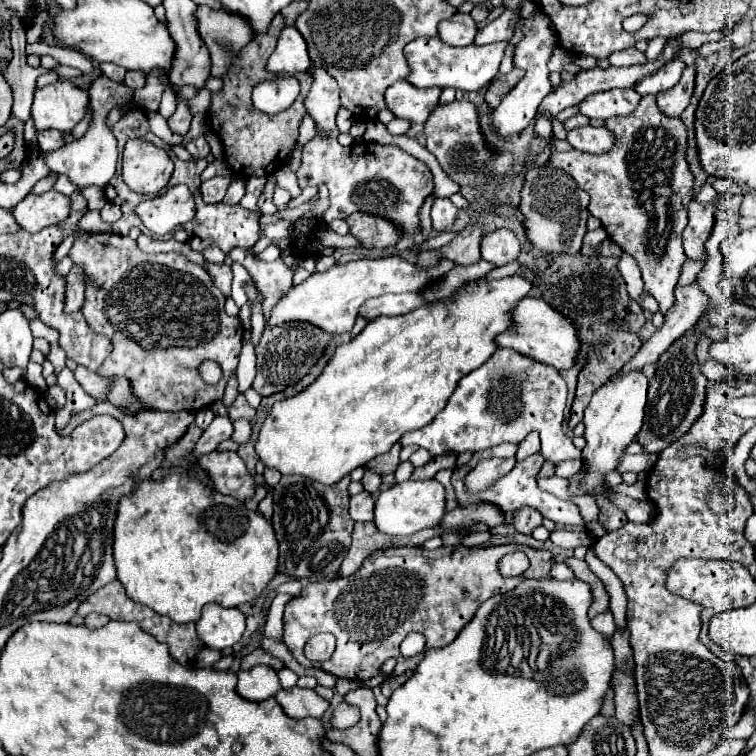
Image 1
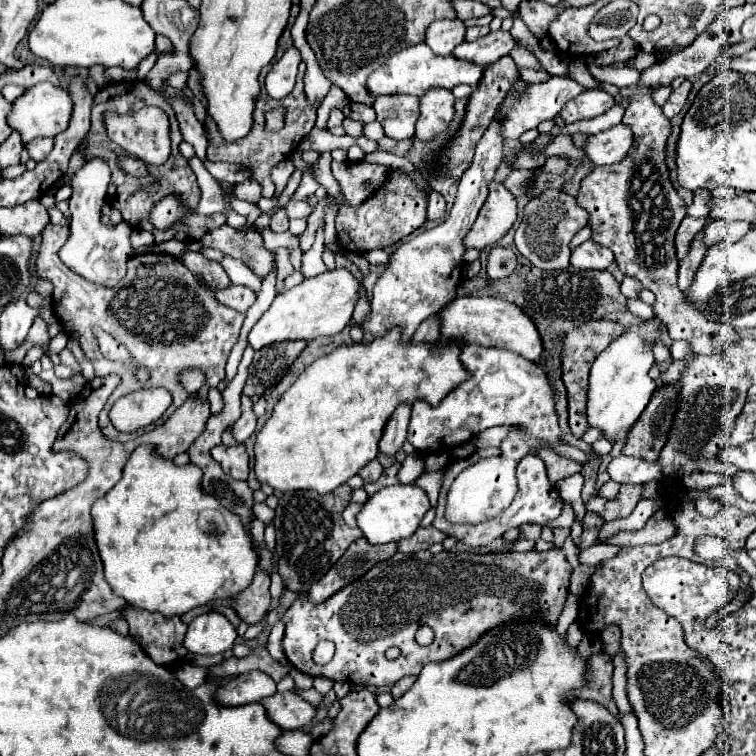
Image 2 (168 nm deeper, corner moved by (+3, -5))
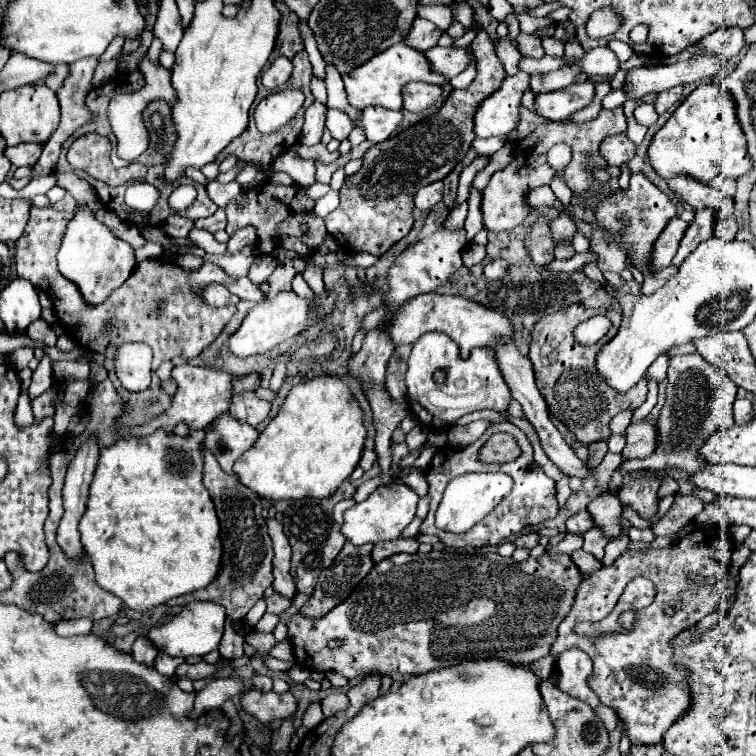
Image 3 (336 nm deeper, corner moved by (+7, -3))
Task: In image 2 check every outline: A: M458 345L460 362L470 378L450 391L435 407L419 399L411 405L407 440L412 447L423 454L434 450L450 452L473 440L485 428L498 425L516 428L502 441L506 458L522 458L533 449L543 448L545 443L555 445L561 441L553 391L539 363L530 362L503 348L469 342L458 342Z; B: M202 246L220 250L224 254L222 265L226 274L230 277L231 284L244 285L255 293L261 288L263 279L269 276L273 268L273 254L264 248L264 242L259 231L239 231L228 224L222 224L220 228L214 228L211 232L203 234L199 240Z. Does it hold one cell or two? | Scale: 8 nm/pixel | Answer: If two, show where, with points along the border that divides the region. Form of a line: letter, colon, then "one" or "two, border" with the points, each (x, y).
A: one
B: two, border (224, 255), (236, 257), (263, 278)

